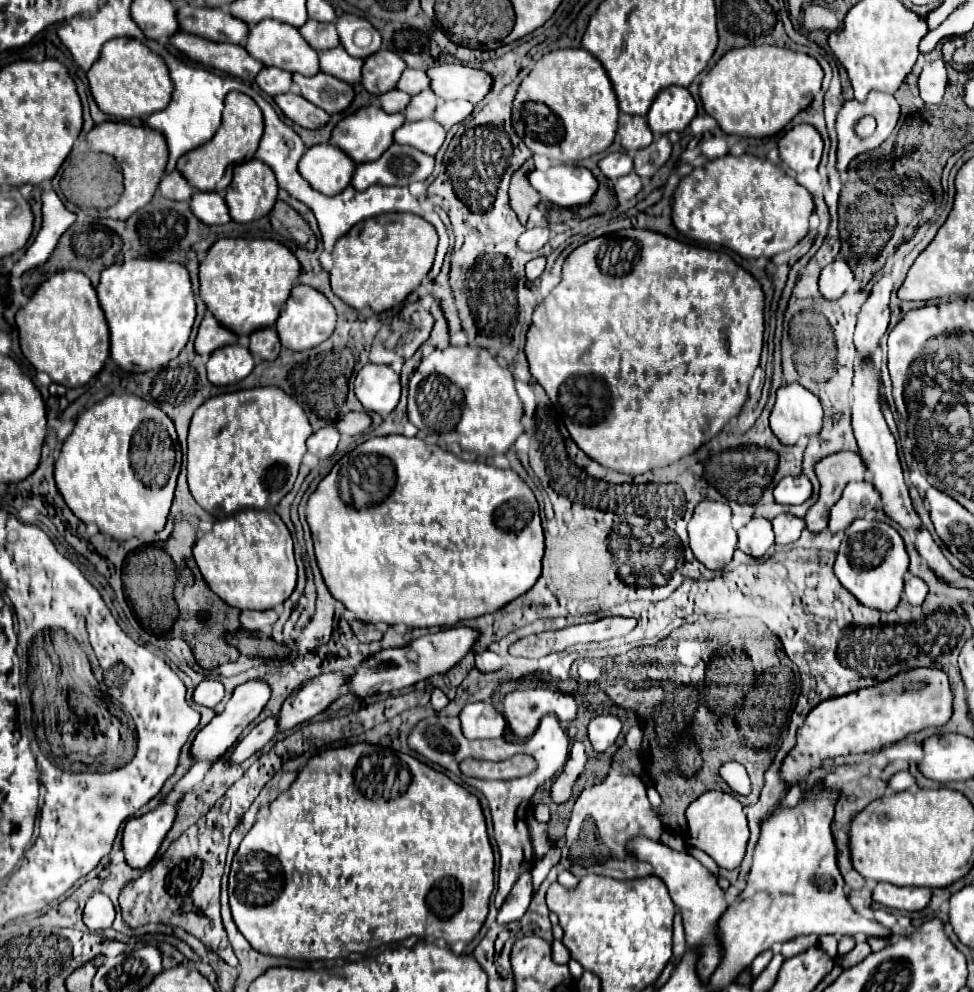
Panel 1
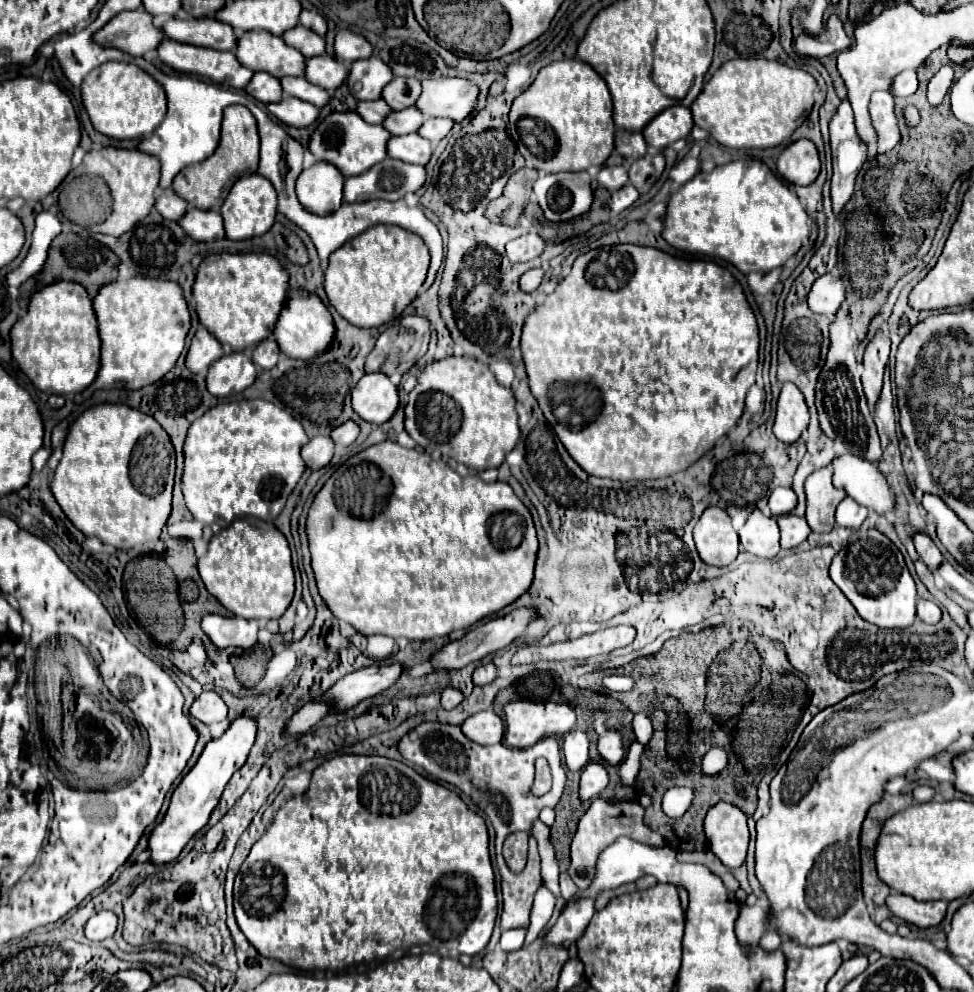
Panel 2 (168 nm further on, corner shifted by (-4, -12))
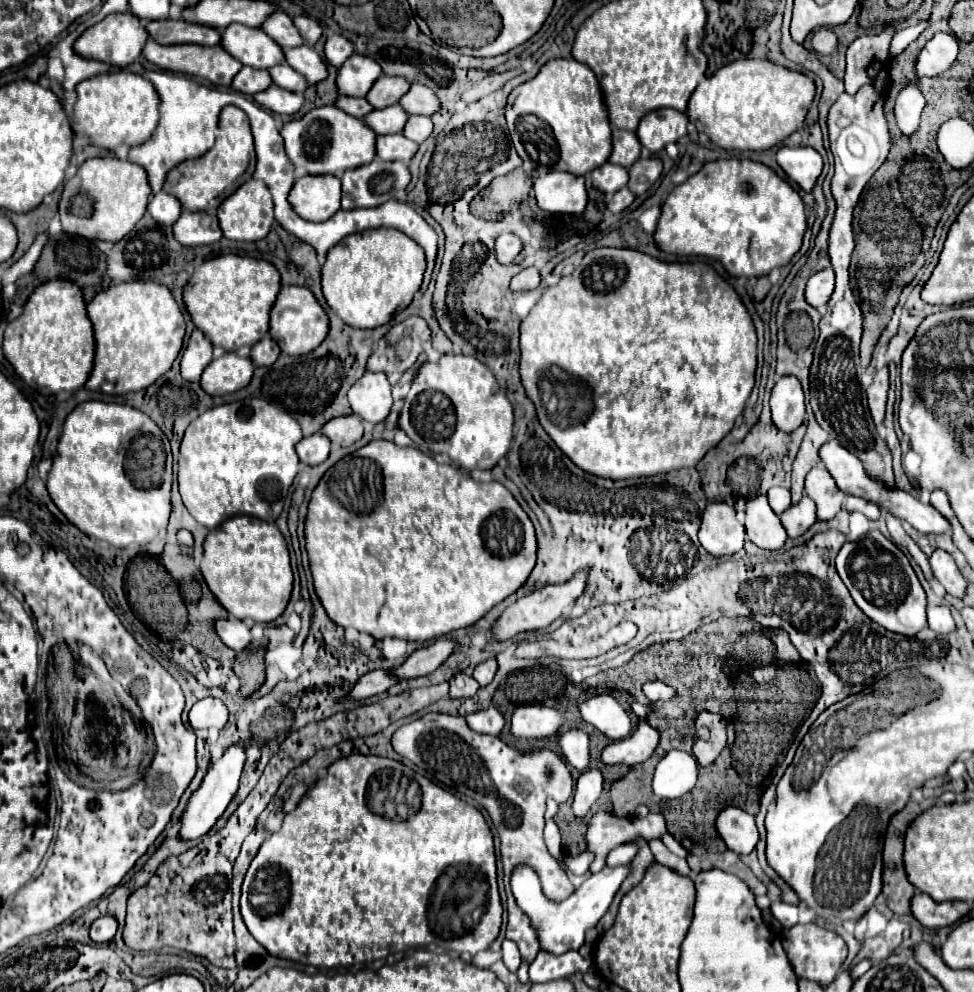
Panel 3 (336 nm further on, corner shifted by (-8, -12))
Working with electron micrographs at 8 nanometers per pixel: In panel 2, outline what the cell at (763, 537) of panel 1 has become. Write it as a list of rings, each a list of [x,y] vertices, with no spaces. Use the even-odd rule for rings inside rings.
[[[755,508],[745,526],[739,530],[739,538],[743,550],[755,554],[759,558],[775,558],[779,554],[779,526],[777,520],[765,516],[759,508]]]

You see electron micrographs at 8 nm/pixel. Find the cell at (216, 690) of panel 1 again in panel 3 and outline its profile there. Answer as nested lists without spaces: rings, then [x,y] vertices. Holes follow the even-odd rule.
[[[213,696],[199,700],[189,710],[189,724],[193,728],[223,728],[227,724],[227,718],[229,718],[227,706]]]

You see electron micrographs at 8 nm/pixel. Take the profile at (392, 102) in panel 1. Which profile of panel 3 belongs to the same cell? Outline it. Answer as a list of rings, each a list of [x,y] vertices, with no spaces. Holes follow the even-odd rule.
[[[339,96],[339,108],[349,112],[355,118],[365,118],[369,112],[373,112],[373,106],[365,98],[349,98],[349,96]]]

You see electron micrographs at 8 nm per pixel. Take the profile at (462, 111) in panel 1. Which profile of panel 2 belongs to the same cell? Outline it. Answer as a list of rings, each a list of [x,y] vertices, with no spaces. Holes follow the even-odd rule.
[[[427,118],[421,128],[419,128],[419,136],[423,136],[425,140],[429,140],[431,144],[437,144],[441,138],[445,138],[449,134],[453,126],[453,120],[449,118]]]

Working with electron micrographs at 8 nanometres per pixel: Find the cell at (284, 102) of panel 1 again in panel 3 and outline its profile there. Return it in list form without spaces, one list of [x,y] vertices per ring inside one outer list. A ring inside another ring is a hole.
[[[275,84],[267,92],[261,92],[259,96],[253,96],[253,98],[263,108],[267,108],[267,110],[271,110],[275,114],[285,114],[285,116],[297,114],[305,104],[305,96],[303,94],[287,92],[287,90],[279,88],[279,86],[275,86]]]

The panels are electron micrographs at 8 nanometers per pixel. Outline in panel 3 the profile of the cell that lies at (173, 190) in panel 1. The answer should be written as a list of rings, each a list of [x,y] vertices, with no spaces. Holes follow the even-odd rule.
[[[159,192],[151,198],[151,202],[147,206],[147,212],[157,220],[157,224],[171,226],[171,224],[175,224],[175,220],[183,212],[183,208],[181,208],[181,202],[173,194]]]

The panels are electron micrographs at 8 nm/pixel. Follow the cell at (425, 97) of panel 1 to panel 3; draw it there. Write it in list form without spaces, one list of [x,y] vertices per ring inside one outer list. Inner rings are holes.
[[[395,104],[391,108],[375,110],[375,112],[371,112],[371,116],[365,116],[365,124],[371,130],[393,130],[393,132],[379,132],[379,134],[399,134],[399,132],[403,132],[407,118],[409,118],[409,114],[399,104]]]

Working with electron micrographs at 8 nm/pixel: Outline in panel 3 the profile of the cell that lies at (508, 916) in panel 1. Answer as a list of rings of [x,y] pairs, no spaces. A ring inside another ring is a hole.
[[[503,940],[503,962],[507,964],[507,968],[511,968],[511,972],[517,972],[521,964],[521,954],[513,940]]]

